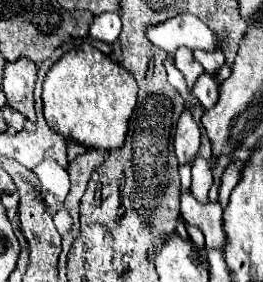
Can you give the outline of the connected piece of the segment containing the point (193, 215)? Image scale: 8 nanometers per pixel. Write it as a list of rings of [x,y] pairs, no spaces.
[[[190,192],[182,194],[182,218],[188,224],[196,224],[206,236],[206,248],[224,250],[226,234],[222,230],[220,204],[198,204]]]

